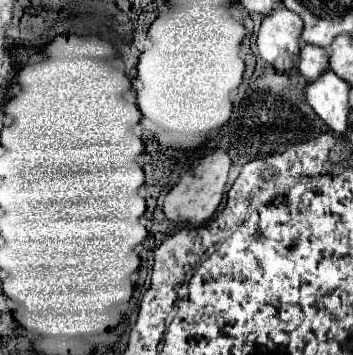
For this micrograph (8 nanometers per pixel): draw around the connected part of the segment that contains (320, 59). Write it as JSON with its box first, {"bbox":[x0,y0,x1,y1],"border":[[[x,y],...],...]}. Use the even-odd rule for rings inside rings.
{"bbox":[298,45,328,81],"border":[[[316,45],[300,47],[300,65],[298,71],[304,75],[306,81],[316,81],[320,73],[328,69],[328,51]]]}

